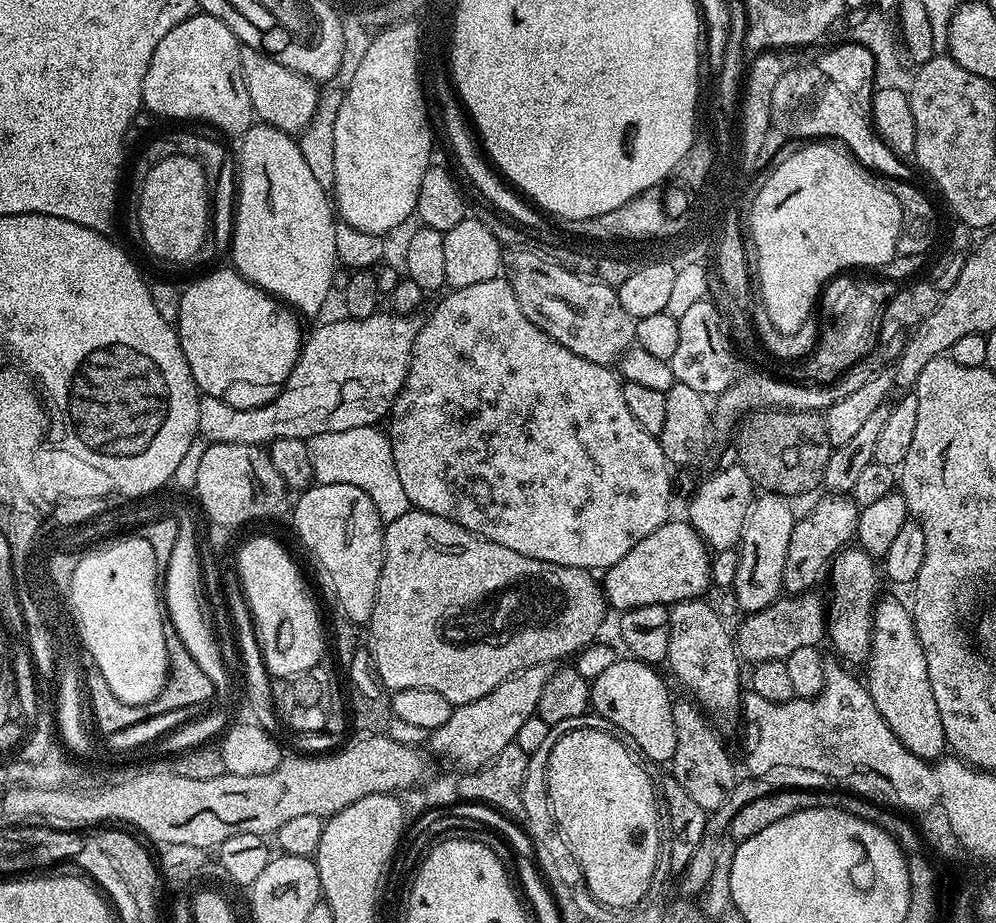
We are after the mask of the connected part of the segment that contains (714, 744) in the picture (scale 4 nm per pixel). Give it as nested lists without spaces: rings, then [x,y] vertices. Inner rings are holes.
[[[676,698],[672,701],[672,717],[674,730],[678,734],[678,746],[674,746],[674,754],[670,761],[670,776],[678,782],[678,786],[682,786],[682,790],[686,790],[686,794],[690,794],[690,798],[694,798],[694,802],[698,802],[698,806],[711,813],[716,807],[721,806],[727,795],[734,790],[738,773],[736,774],[736,768],[732,765],[731,754],[724,749],[716,737],[715,730],[708,725],[707,718],[703,716],[705,713],[691,699],[688,700]]]

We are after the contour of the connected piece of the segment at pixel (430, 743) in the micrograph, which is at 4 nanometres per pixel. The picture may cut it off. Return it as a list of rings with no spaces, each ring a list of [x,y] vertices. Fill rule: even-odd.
[[[539,664],[538,666],[530,666],[525,672],[518,672],[506,682],[502,682],[490,694],[482,694],[482,698],[478,698],[474,702],[466,702],[453,707],[450,718],[441,728],[431,729],[430,735],[426,741],[427,747],[431,749],[437,757],[445,756],[452,764],[457,764],[464,774],[479,772],[494,758],[498,758],[498,754],[502,754],[502,750],[506,750],[506,746],[515,741],[518,729],[522,727],[526,718],[537,715],[539,699],[542,696],[542,690],[546,688],[546,684],[550,682],[554,668],[552,664]]]

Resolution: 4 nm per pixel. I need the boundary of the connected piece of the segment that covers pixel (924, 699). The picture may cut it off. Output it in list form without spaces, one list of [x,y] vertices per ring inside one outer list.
[[[881,599],[872,615],[872,645],[866,661],[868,676],[866,687],[874,698],[874,706],[888,723],[888,728],[920,760],[933,762],[945,755],[946,745],[942,718],[938,715],[938,702],[934,702],[934,690],[930,690],[930,678],[926,666],[926,654],[922,642],[918,642],[916,622],[907,603],[900,600]]]

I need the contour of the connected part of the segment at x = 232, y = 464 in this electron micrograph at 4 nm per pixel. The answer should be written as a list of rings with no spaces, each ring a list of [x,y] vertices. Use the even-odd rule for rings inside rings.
[[[222,442],[209,443],[202,454],[202,462],[198,462],[198,478],[194,496],[200,499],[208,520],[213,524],[244,524],[247,520],[260,520],[263,516],[272,516],[284,503],[289,503],[290,488],[285,484],[283,475],[275,468],[267,451],[258,444],[235,444]]]

